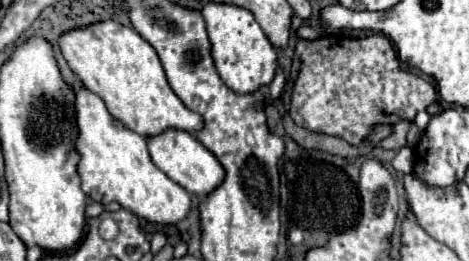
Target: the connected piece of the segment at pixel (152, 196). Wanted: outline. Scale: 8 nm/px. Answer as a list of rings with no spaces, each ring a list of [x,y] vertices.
[[[70,87],[72,91],[74,91],[74,115],[76,115],[76,123],[78,123],[78,137],[76,137],[76,141],[74,141],[74,151],[80,155],[80,159],[78,159],[78,175],[80,175],[80,179],[82,179],[82,191],[92,199],[92,201],[98,201],[98,203],[110,203],[110,201],[118,201],[124,209],[128,209],[128,211],[132,211],[132,213],[136,213],[138,217],[144,217],[144,219],[148,219],[148,221],[152,221],[152,223],[162,223],[162,225],[168,225],[168,223],[178,223],[180,219],[184,219],[186,215],[188,215],[188,211],[190,211],[190,195],[188,195],[188,191],[186,189],[182,189],[178,183],[174,183],[166,173],[162,173],[154,163],[152,163],[152,159],[150,159],[150,155],[148,155],[148,147],[146,147],[146,139],[142,137],[142,135],[138,135],[136,131],[130,131],[128,127],[124,127],[124,123],[120,123],[118,119],[114,119],[112,115],[110,115],[110,111],[106,109],[106,103],[96,95],[96,93],[92,93],[92,91],[88,91],[86,87],[80,87],[80,89],[74,89],[74,87]]]

